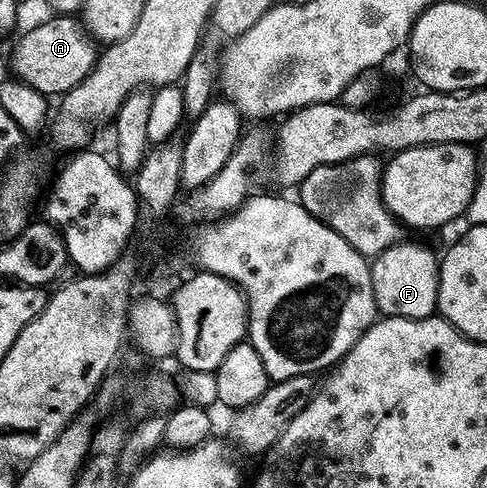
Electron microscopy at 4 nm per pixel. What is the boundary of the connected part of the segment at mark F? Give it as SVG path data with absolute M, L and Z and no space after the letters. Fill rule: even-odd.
M394 243L370 260L375 309L383 317L430 319L439 306L439 259L419 243Z

